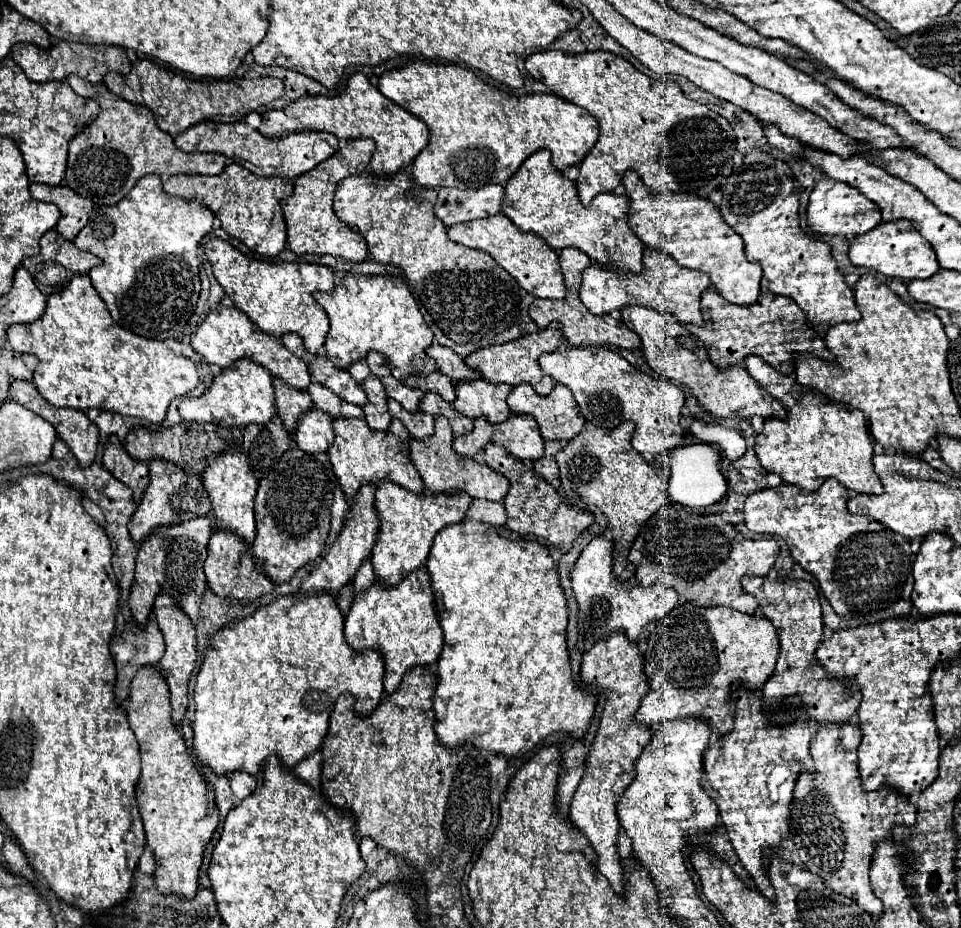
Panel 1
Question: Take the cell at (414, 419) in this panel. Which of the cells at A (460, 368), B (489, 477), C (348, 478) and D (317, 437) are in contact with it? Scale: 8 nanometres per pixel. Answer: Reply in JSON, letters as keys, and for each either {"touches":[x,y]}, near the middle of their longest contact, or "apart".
{"A":"apart","B":{"touches":[427,435]},"C":{"touches":[404,425]},"D":"apart"}

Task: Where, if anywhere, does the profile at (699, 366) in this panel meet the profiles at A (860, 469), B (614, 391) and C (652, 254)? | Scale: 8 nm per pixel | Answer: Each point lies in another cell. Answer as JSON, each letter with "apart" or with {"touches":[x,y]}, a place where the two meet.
{"A":{"touches":[769,392]},"B":{"touches":[675,382]},"C":{"touches":[656,311]}}

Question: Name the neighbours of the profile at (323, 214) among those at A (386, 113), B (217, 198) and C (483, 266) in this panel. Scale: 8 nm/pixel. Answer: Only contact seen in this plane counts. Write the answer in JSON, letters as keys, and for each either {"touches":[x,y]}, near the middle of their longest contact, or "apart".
{"A":{"touches":[363,137]},"B":{"touches":[282,212]},"C":{"touches":[345,221]}}

